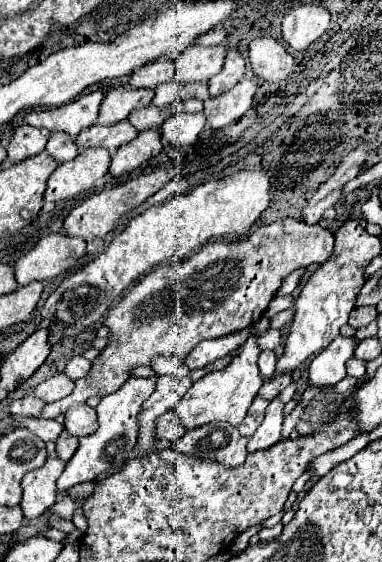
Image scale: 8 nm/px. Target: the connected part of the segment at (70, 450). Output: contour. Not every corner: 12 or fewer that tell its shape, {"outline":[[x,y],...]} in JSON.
{"outline":[[63,431],[55,443],[65,463],[77,451],[77,437]]}

